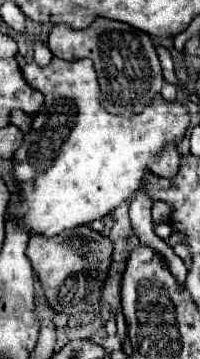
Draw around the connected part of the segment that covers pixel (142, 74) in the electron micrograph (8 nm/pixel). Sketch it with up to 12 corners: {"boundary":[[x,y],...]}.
{"boundary":[[120,21],[52,27],[60,59],[92,59],[114,115],[164,85],[152,37]]}

